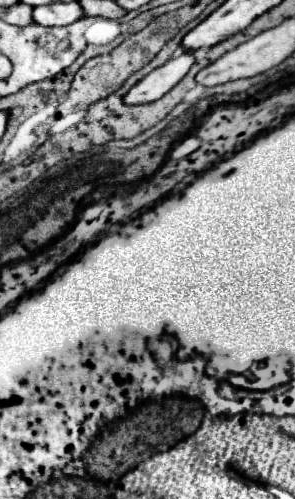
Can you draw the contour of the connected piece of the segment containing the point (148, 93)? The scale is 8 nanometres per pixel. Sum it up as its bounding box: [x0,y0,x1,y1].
[121,54,193,104]

